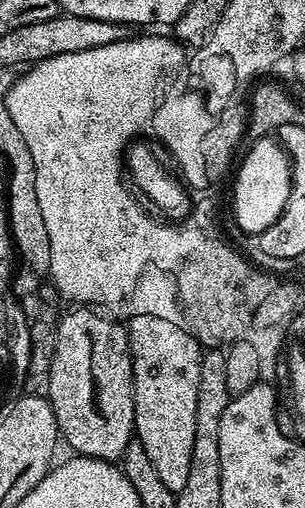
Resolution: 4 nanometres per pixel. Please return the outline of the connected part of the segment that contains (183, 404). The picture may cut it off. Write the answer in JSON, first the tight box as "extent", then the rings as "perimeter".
{"extent":[127,317,199,491],"perimeter":[[[134,317],[127,323],[130,356],[133,358],[133,401],[135,439],[147,453],[152,468],[168,489],[181,491],[191,470],[191,449],[195,446],[195,401],[199,393],[199,365],[197,347],[188,335],[181,334],[161,319]]]}

